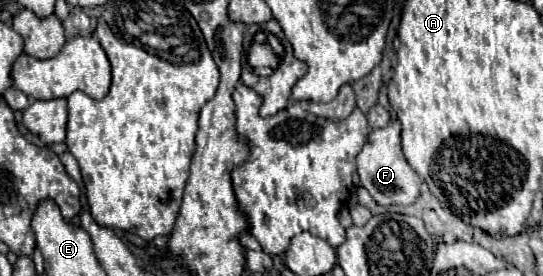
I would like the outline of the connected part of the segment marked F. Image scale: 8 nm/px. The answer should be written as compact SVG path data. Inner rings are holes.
M390 120L388 126L372 130L368 136L368 142L356 156L356 168L360 176L360 186L370 192L370 196L380 204L380 206L408 206L418 198L420 192L420 176L410 168L406 162L402 148L400 148L400 122Z

